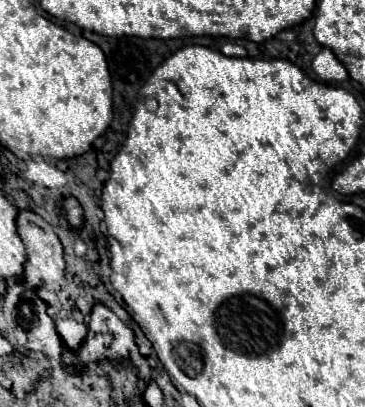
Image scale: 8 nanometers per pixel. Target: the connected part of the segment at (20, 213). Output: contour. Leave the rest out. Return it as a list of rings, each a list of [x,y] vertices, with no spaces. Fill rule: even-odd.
[[[17,209],[17,233],[25,245],[27,261],[39,269],[47,287],[55,287],[65,275],[65,259],[53,227],[29,209]]]

